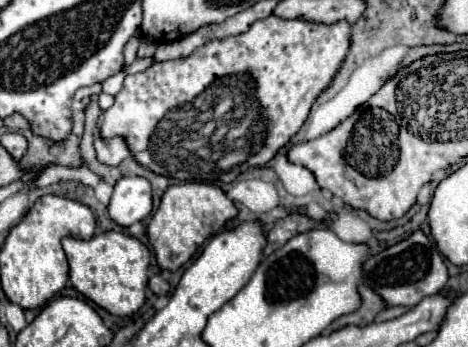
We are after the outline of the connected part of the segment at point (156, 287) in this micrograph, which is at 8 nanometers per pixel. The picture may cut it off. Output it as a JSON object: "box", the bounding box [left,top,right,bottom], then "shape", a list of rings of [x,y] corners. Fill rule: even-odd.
{"box":[148,275,170,295],"shape":[[[152,275],[148,285],[150,285],[152,293],[156,293],[156,295],[166,295],[170,291],[170,285],[168,285],[168,281],[162,275]]]}

